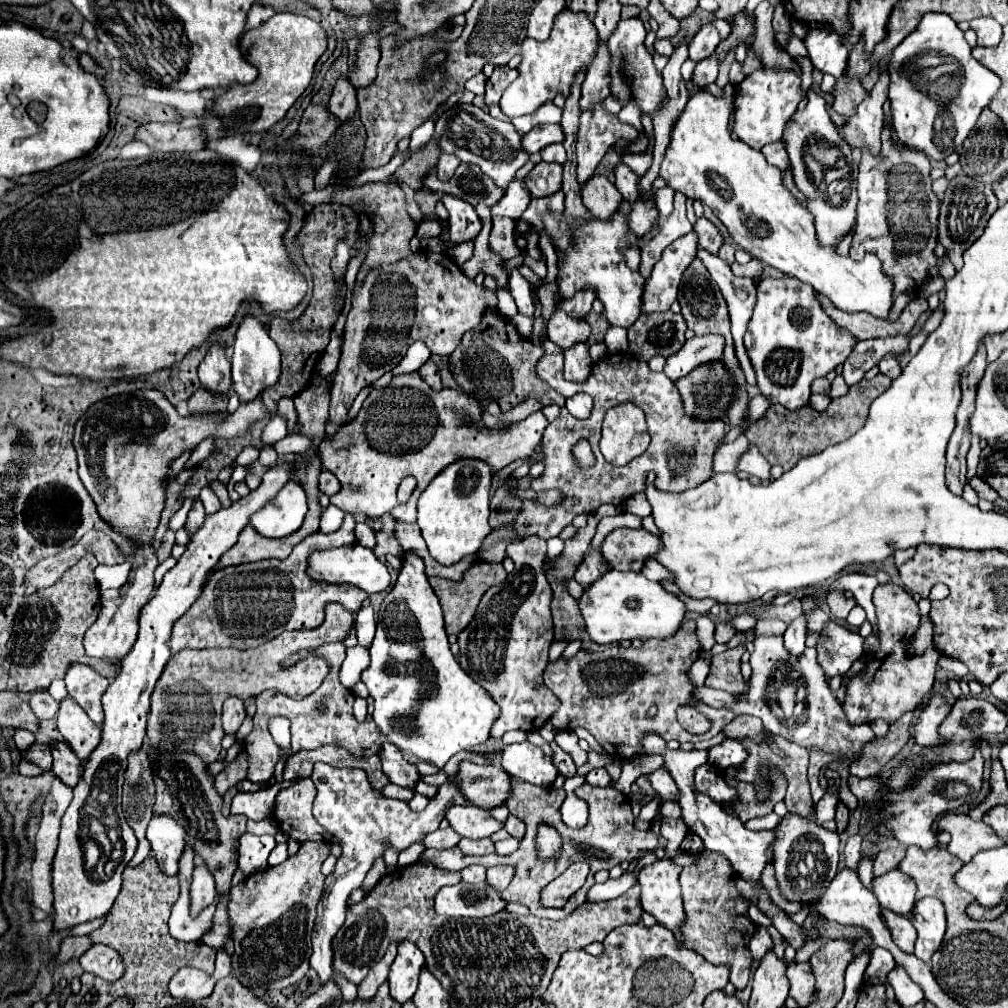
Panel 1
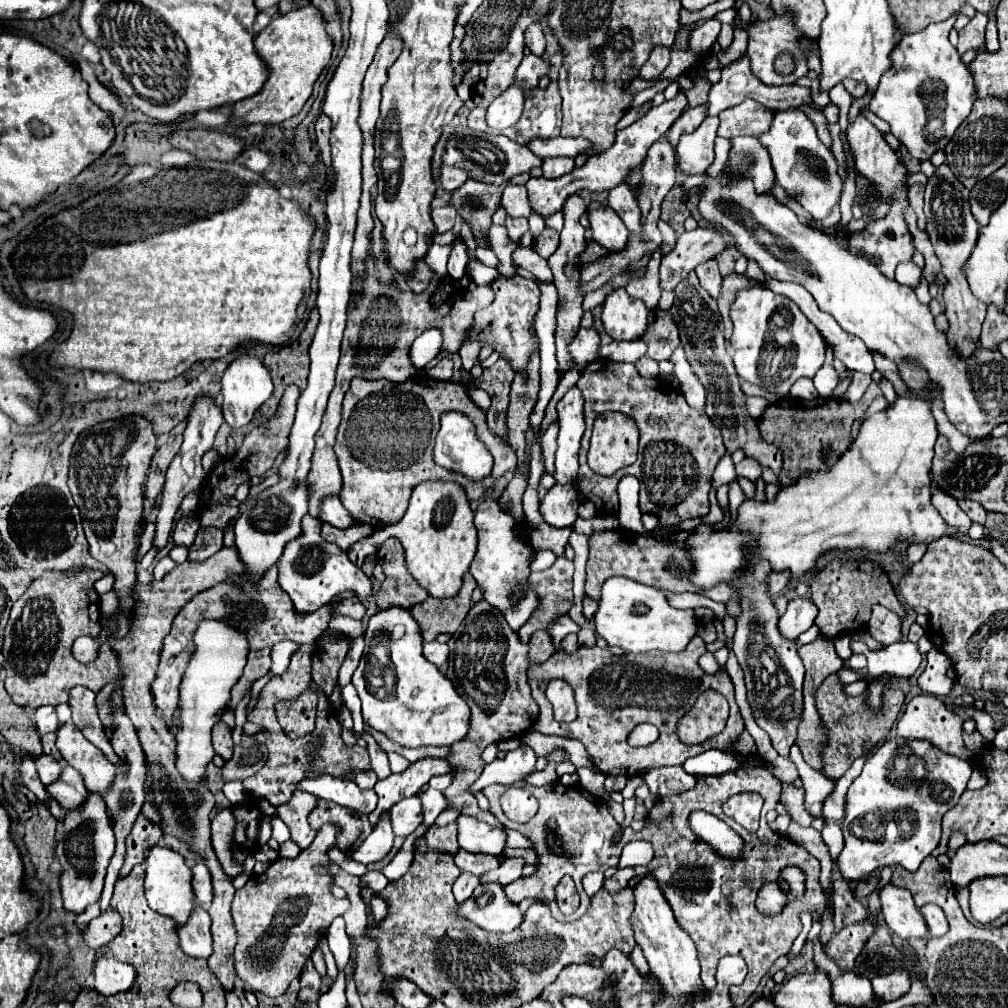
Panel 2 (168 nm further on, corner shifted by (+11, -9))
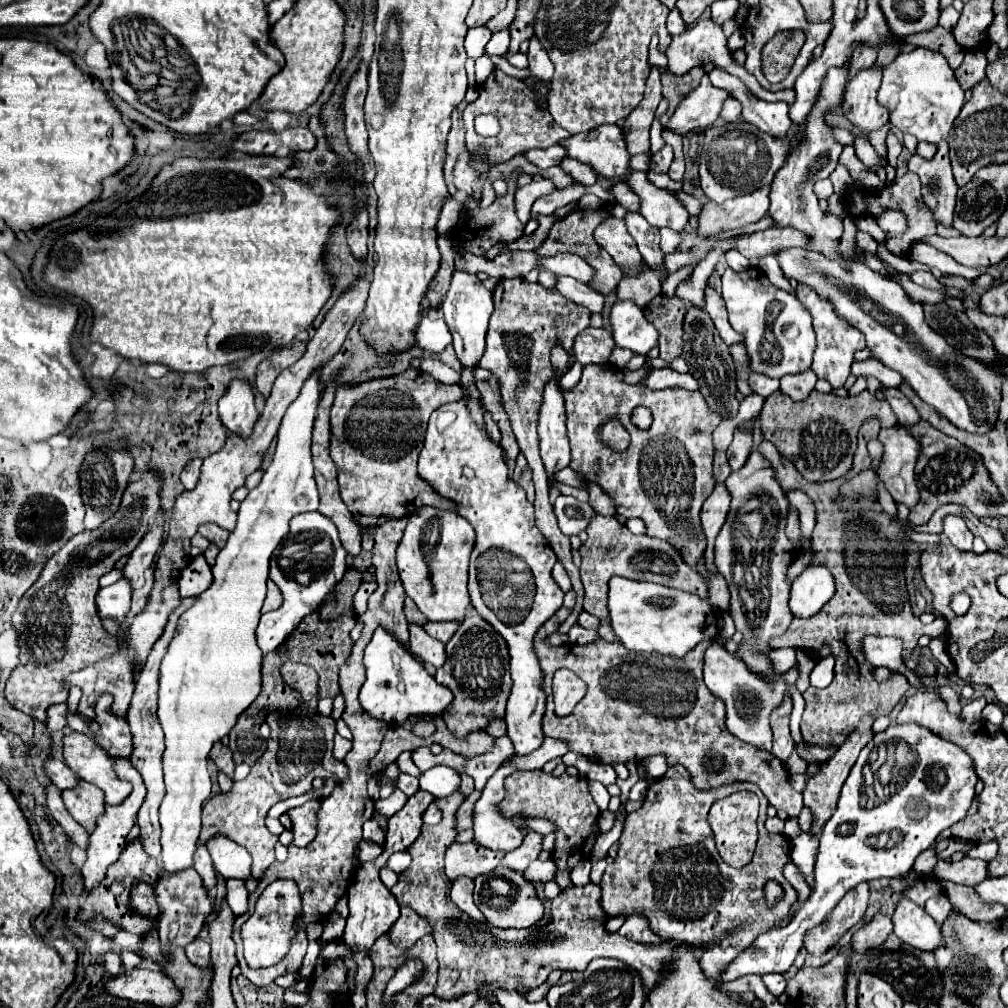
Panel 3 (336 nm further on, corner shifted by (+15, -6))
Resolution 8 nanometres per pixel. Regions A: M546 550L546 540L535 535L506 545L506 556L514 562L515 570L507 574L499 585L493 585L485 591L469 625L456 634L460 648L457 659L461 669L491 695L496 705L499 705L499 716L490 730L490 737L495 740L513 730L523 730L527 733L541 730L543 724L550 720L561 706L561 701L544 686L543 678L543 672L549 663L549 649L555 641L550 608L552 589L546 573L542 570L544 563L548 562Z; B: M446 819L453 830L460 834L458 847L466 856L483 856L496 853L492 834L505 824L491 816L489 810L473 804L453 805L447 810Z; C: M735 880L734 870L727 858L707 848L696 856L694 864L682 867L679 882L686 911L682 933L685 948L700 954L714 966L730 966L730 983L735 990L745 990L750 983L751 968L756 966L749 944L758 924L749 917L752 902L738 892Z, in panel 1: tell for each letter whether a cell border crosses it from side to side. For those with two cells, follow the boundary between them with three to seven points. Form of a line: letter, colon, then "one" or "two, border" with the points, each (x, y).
A: one
B: two, border (461, 837), (470, 839), (490, 837)
C: one

